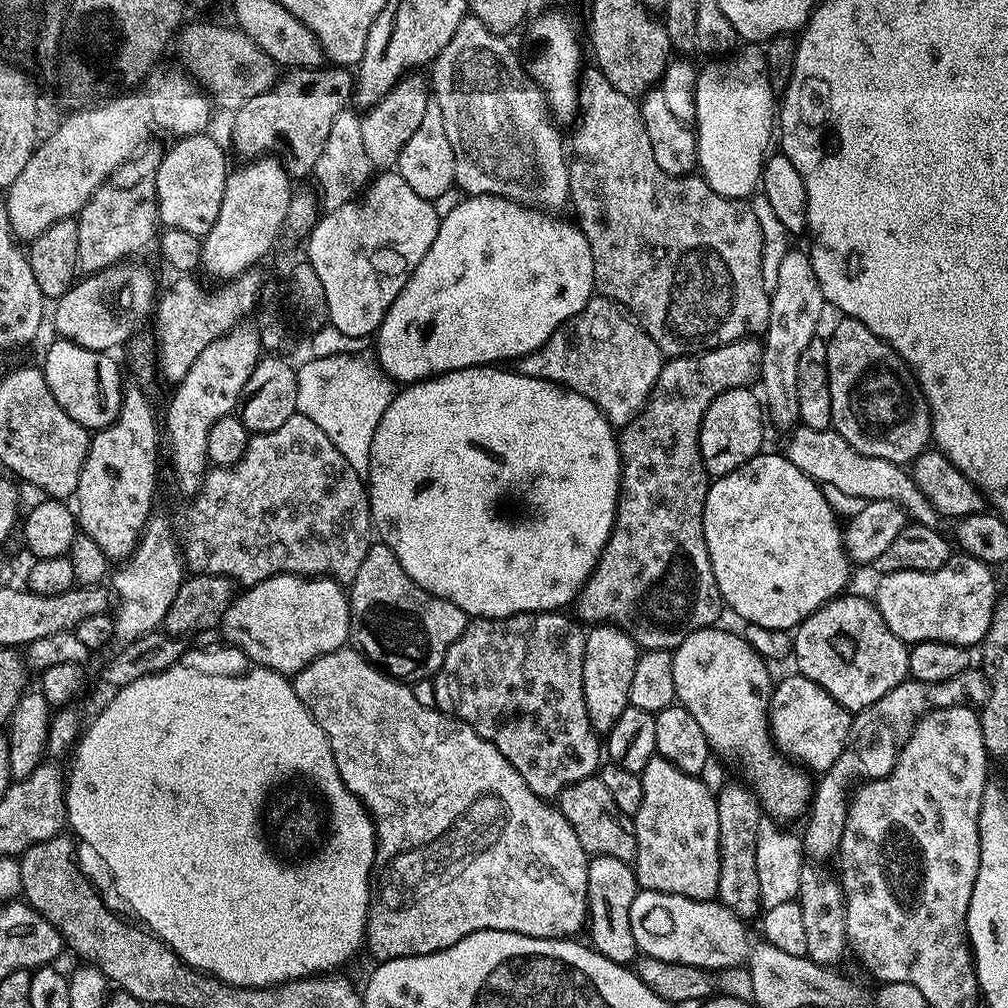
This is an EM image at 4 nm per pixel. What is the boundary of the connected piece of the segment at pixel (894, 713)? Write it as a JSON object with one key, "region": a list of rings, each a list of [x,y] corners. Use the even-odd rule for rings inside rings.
{"region":[[[967,668],[962,670],[962,674],[954,674],[942,682],[918,682],[911,678],[903,680],[898,686],[894,686],[894,690],[890,690],[890,694],[882,694],[878,702],[853,715],[846,746],[834,766],[821,773],[813,787],[807,817],[809,820],[801,835],[803,853],[809,859],[814,859],[811,861],[824,862],[820,860],[826,860],[831,855],[833,857],[839,851],[847,816],[848,791],[853,787],[852,781],[867,782],[889,776],[910,734],[914,734],[918,722],[927,712],[943,708],[983,709],[989,694],[992,693],[992,685],[989,677],[983,671],[980,673],[978,668]]]}

